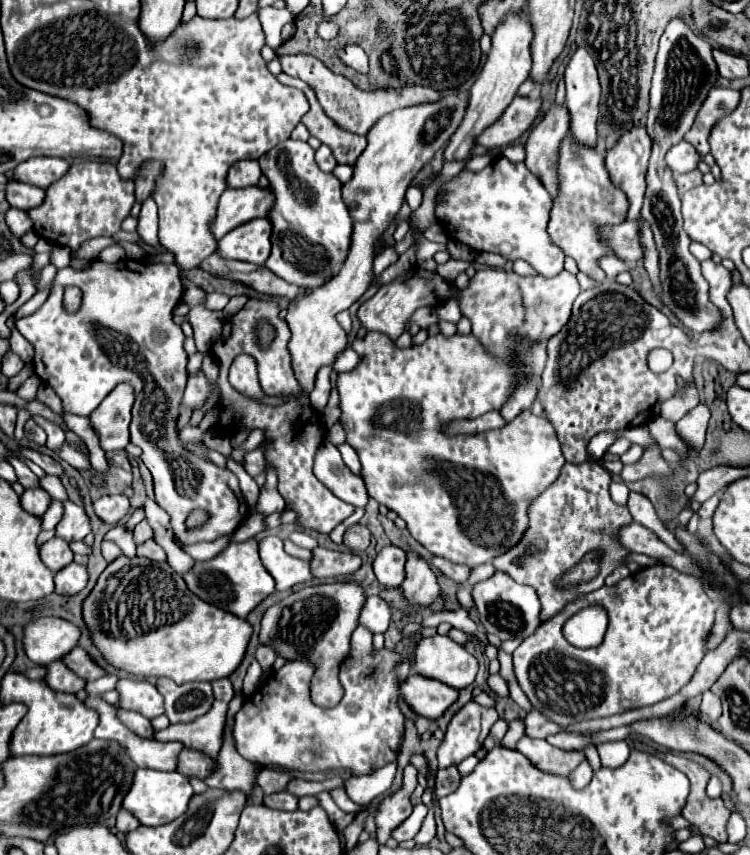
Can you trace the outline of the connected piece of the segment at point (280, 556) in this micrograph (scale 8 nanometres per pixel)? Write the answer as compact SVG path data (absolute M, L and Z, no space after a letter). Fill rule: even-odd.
M268 535L260 541L260 557L268 573L274 577L278 591L286 591L292 589L294 585L314 579L310 563L288 555L284 551L282 539L276 535Z

